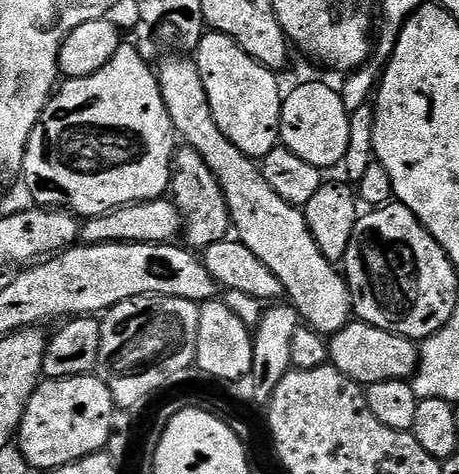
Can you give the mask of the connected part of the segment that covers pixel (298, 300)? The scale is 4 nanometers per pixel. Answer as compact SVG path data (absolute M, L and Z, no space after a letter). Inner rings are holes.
M168 56L157 69L169 119L182 144L197 151L213 171L227 200L238 240L249 247L249 251L253 251L253 255L257 255L257 259L261 259L261 263L265 263L265 267L269 267L277 279L281 279L284 294L310 328L324 335L340 333L353 317L351 288L347 286L346 276L327 261L325 255L321 255L307 226L304 210L285 203L285 199L281 199L281 195L277 195L277 191L265 183L262 168L244 155L223 134L221 127L217 127L205 95L205 83L201 83L198 64L192 58L191 61L187 58L190 56L174 56Z

